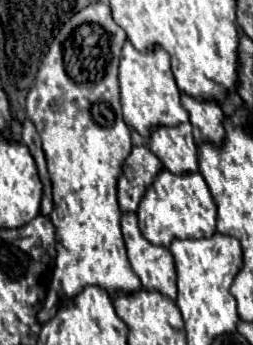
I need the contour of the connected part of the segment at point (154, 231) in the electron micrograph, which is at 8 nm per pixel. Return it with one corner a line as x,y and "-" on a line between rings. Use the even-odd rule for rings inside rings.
163,168
151,186
151,194
143,196
137,216
139,216
141,234
151,244
169,248
173,238
209,238
209,236
213,236
217,206
199,172
177,176
177,174
171,174
167,168

